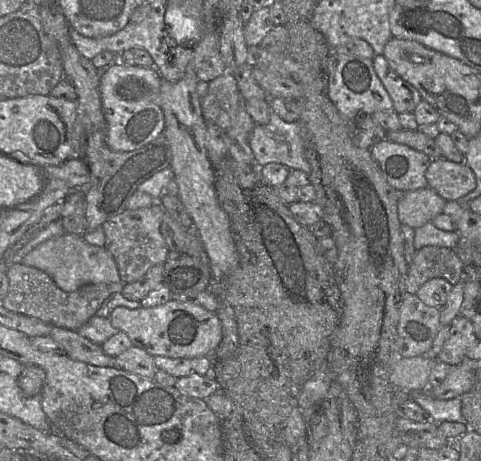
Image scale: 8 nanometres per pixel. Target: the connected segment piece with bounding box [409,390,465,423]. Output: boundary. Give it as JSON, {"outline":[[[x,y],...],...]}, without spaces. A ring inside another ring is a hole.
{"outline":[[[427,390],[409,391],[412,397],[435,423],[444,421],[465,423],[461,412],[461,399],[455,397],[447,400],[436,399]]]}

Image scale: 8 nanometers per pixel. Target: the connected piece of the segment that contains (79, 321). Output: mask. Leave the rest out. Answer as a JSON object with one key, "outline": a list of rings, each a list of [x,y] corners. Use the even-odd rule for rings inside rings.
{"outline":[[[11,263],[7,270],[9,290],[1,305],[10,311],[36,317],[52,325],[77,330],[96,315],[103,301],[112,294],[121,293],[125,283],[98,283],[84,285],[73,292],[60,289],[53,279],[40,269],[22,263]]]}

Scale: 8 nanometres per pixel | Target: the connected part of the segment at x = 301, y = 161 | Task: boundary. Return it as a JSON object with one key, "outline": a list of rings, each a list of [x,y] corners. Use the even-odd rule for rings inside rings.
{"outline":[[[271,108],[269,122],[255,125],[249,145],[258,167],[275,162],[310,175],[311,167],[305,156],[300,124],[285,122]]]}

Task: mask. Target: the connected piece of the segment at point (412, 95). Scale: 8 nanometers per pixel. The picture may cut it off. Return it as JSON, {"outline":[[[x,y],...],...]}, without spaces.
{"outline":[[[383,55],[373,59],[376,74],[389,93],[396,113],[414,112],[422,97],[418,90],[403,80],[390,66]]]}

